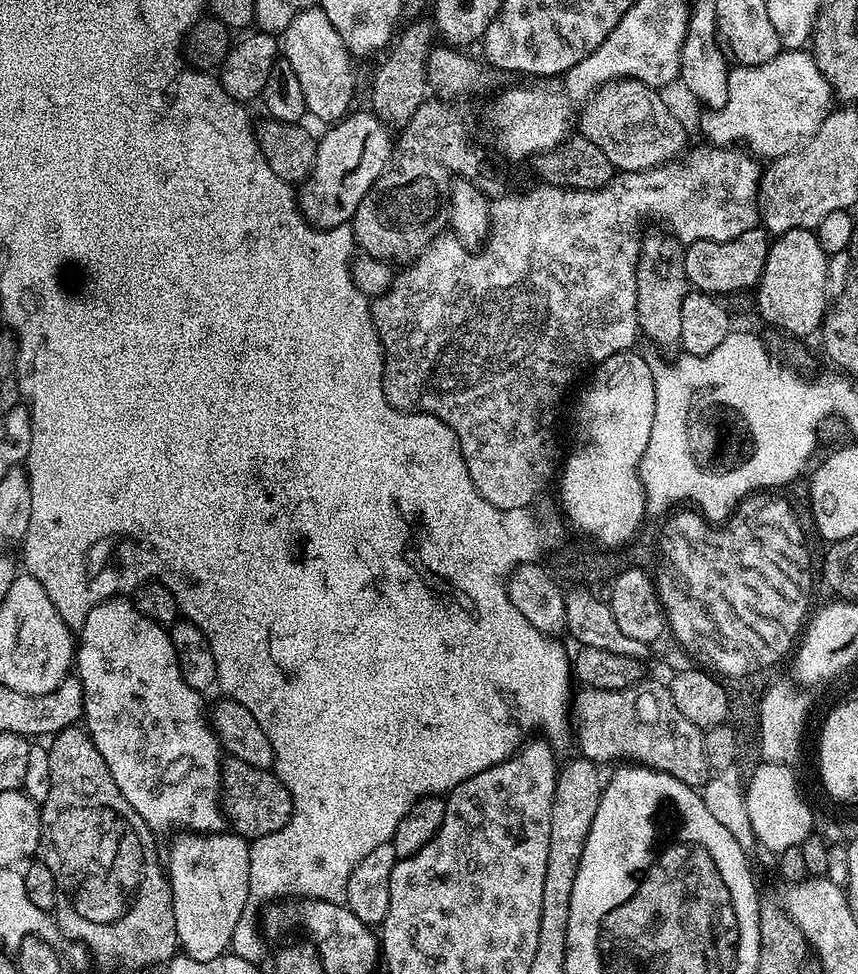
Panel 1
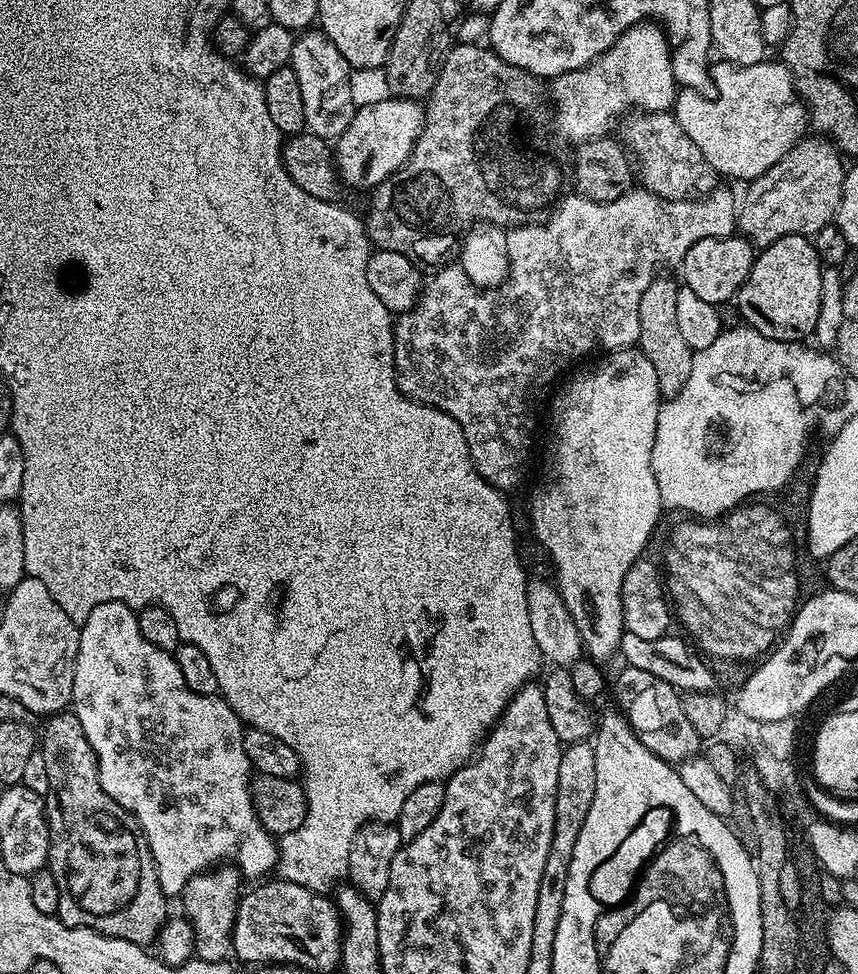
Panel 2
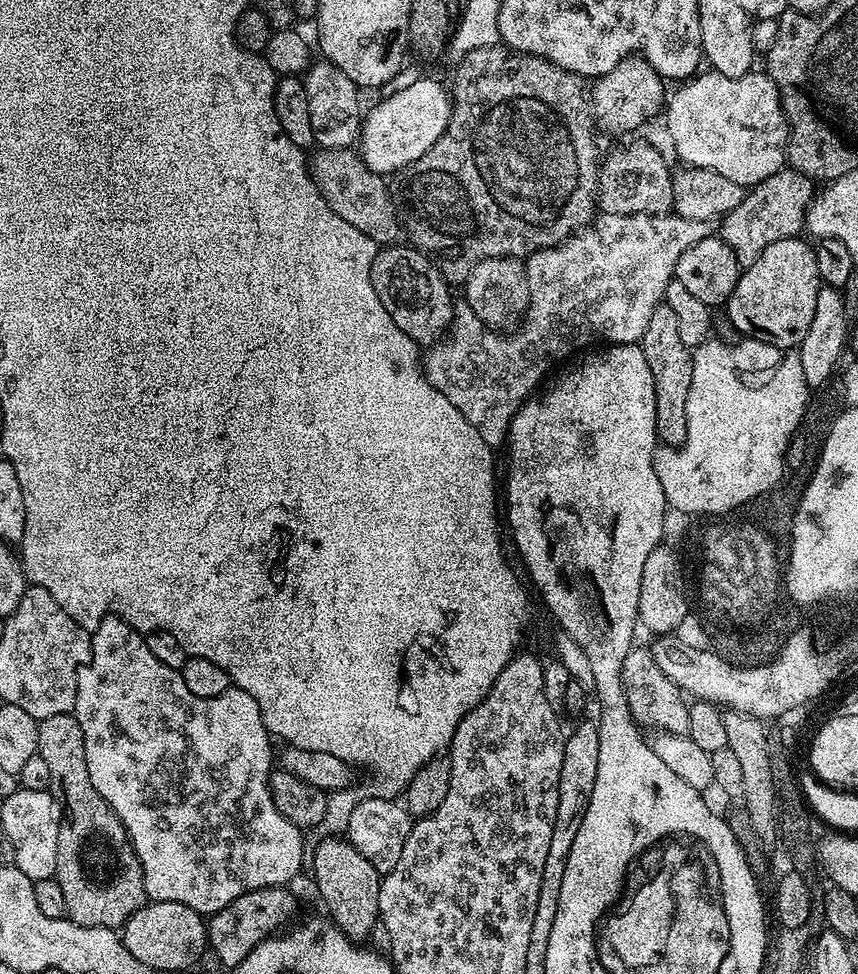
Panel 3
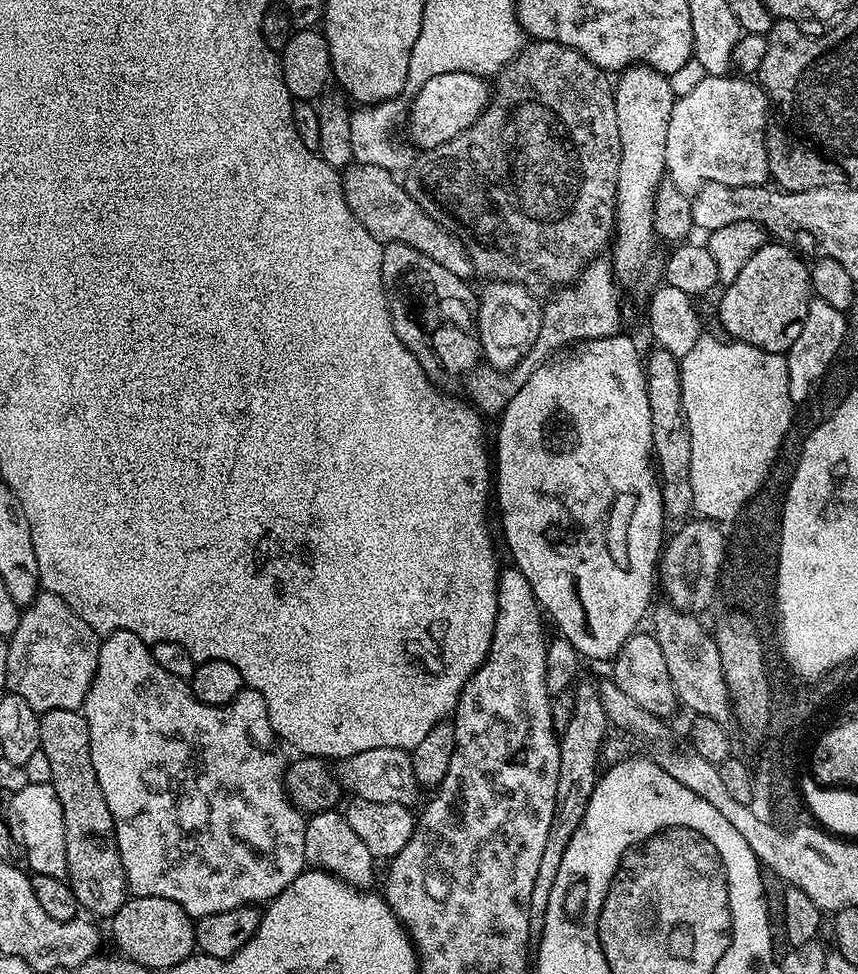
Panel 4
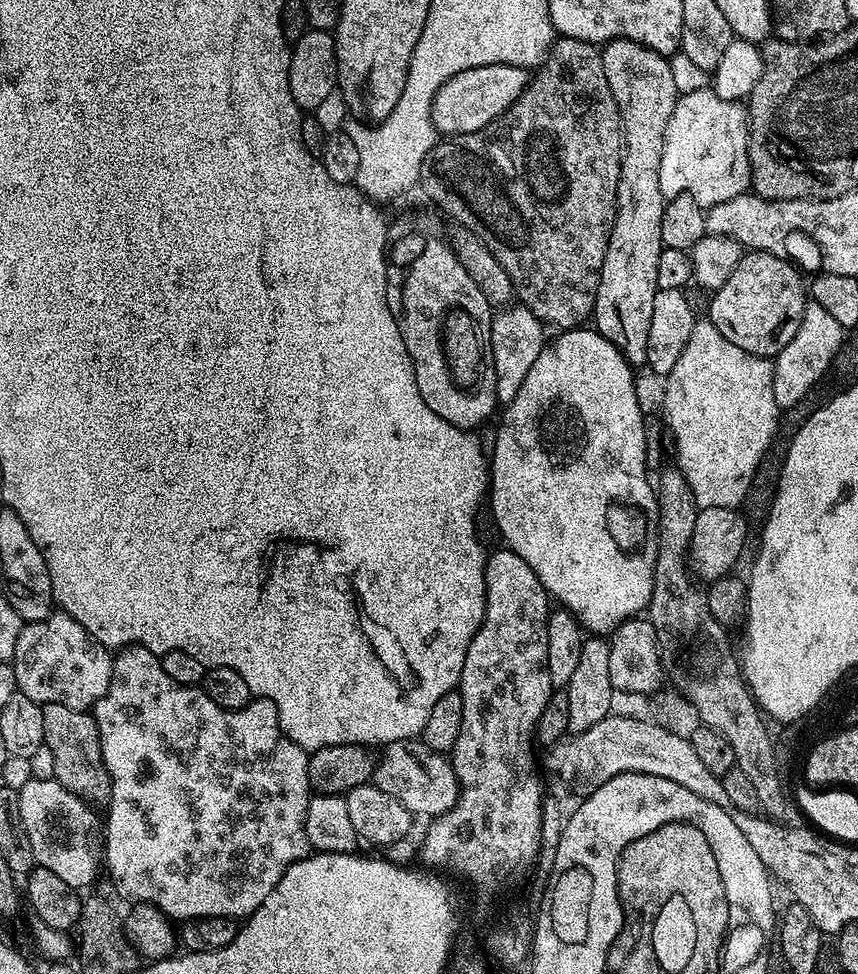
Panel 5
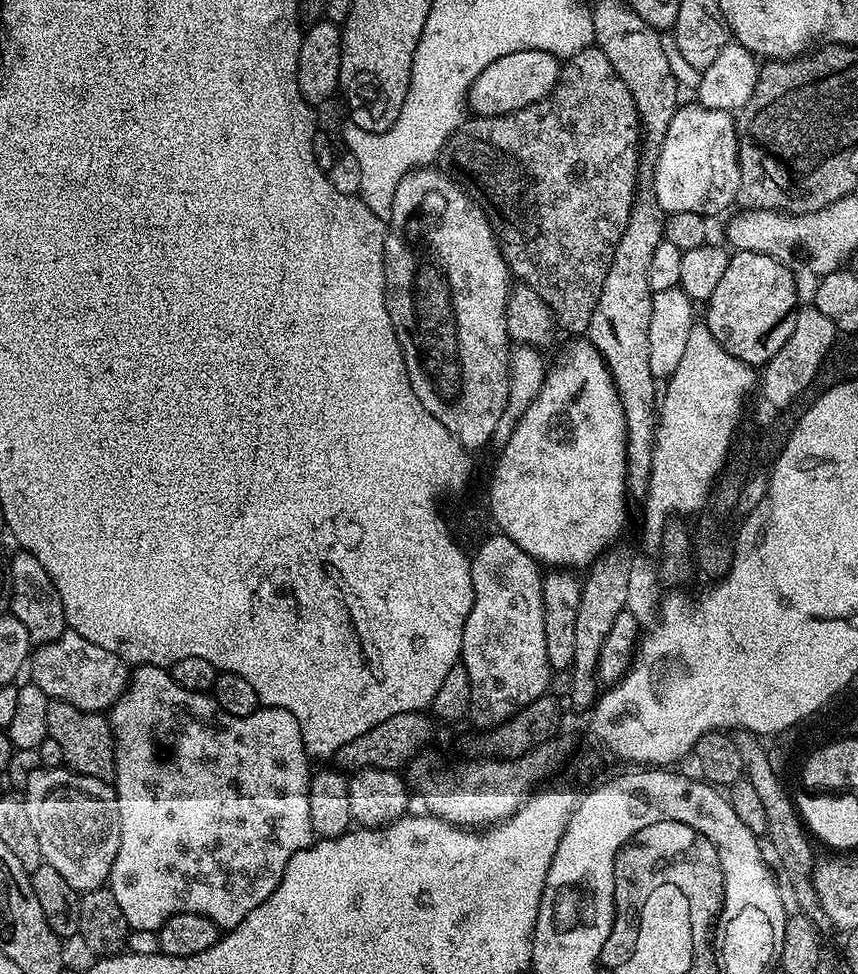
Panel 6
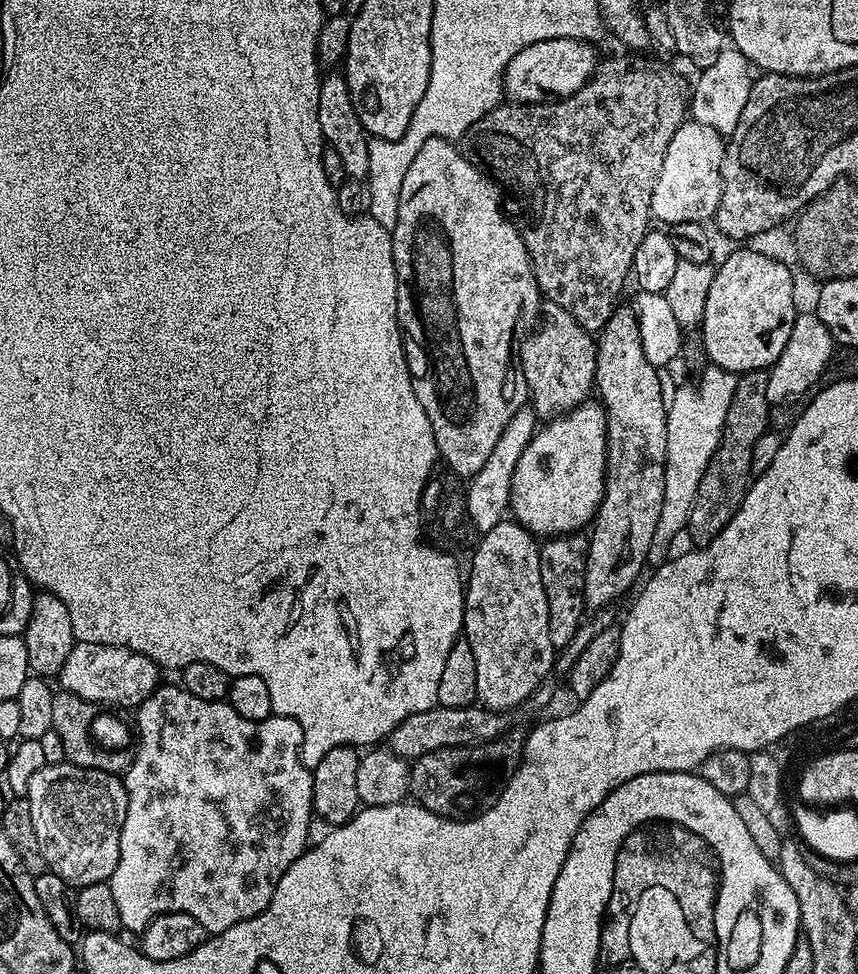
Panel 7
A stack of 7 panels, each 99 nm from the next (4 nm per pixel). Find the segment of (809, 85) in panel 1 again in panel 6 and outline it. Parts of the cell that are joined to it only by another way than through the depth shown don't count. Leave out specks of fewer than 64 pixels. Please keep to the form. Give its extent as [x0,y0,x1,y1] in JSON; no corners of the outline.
[651,102,740,214]

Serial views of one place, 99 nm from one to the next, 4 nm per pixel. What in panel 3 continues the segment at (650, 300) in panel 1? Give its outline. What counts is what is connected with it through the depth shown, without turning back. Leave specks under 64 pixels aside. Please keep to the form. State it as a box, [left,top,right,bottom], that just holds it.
[638,302,694,449]

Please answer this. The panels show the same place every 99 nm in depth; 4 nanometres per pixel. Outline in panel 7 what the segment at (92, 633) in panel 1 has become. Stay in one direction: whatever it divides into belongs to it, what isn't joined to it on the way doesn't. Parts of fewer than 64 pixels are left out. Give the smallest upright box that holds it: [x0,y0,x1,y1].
[111,683,314,934]

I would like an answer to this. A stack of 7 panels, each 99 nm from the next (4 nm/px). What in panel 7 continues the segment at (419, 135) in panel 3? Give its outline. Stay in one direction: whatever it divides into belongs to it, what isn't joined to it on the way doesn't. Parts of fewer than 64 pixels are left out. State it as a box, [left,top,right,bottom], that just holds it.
[504,38,598,104]

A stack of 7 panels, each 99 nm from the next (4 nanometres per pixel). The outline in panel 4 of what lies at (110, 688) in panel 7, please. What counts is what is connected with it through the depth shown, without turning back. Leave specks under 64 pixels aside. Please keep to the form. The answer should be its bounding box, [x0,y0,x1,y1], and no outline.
[8,591,101,713]

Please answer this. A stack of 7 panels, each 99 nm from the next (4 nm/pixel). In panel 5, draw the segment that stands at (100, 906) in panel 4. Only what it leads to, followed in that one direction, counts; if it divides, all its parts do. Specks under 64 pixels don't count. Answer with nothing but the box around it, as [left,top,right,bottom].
[42,704,112,805]

